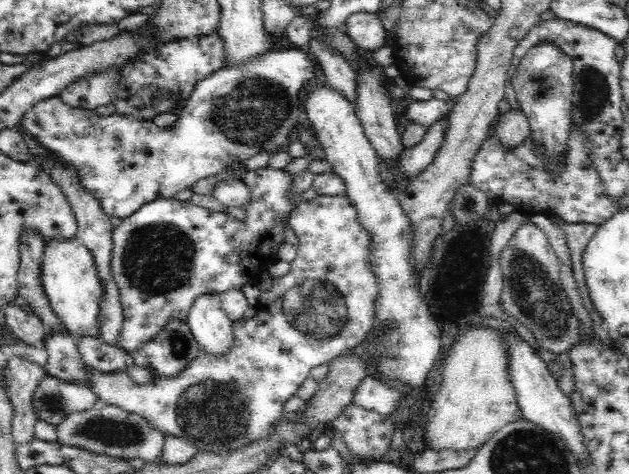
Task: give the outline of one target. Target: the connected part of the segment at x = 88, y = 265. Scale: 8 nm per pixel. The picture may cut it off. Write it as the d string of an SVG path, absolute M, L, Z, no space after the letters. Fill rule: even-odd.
M75 237L45 239L41 255L41 286L49 301L49 308L73 335L97 335L97 315L102 299L102 286L89 248Z

